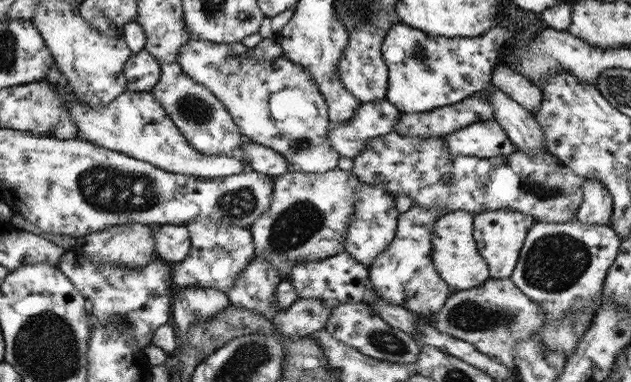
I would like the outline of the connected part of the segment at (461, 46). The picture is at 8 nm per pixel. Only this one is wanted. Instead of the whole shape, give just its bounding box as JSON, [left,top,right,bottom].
[382,22,516,113]

